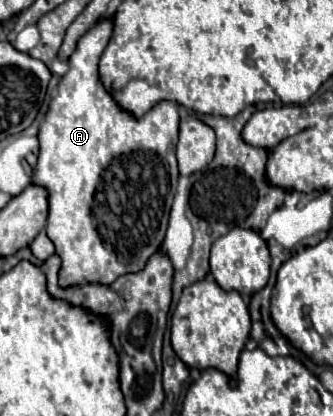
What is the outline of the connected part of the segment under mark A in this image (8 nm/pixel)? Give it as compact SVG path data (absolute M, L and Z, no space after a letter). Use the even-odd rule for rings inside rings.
M103 19L79 39L69 57L69 71L59 81L57 97L49 103L49 113L39 127L41 151L39 169L35 167L33 173L33 185L41 185L49 193L45 233L55 245L55 255L61 257L61 287L87 283L111 285L121 275L139 273L163 243L171 203L177 191L177 103L161 101L141 119L135 119L131 113L117 107L99 81L99 57L111 39L111 31L113 21Z

